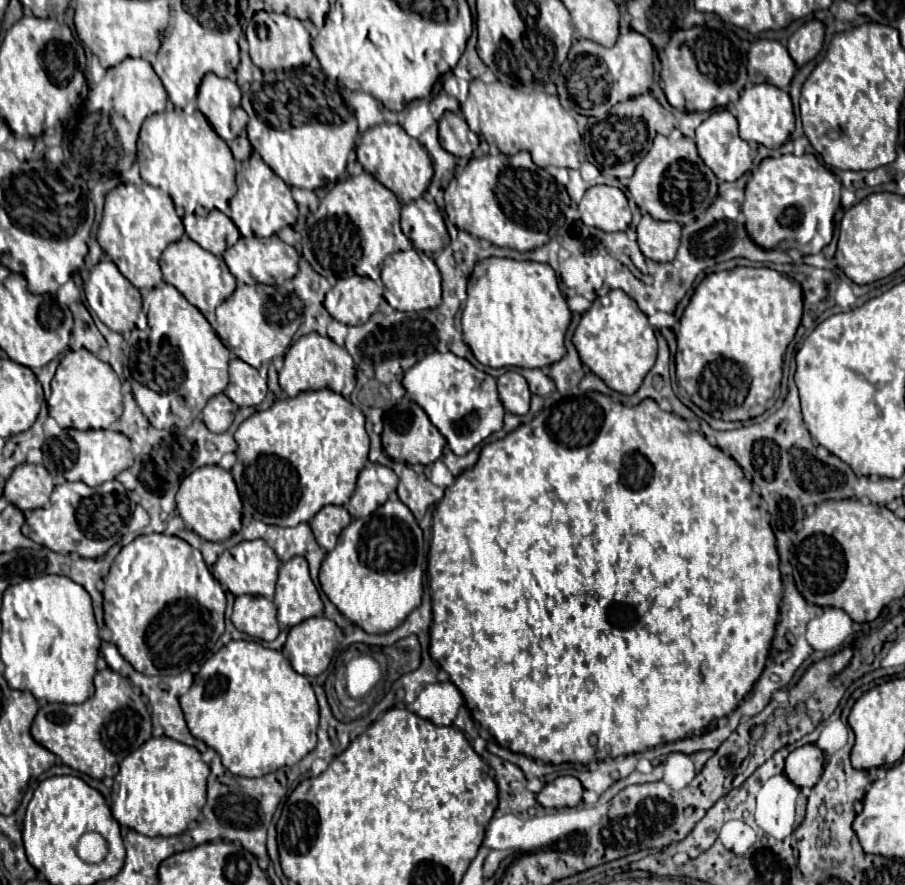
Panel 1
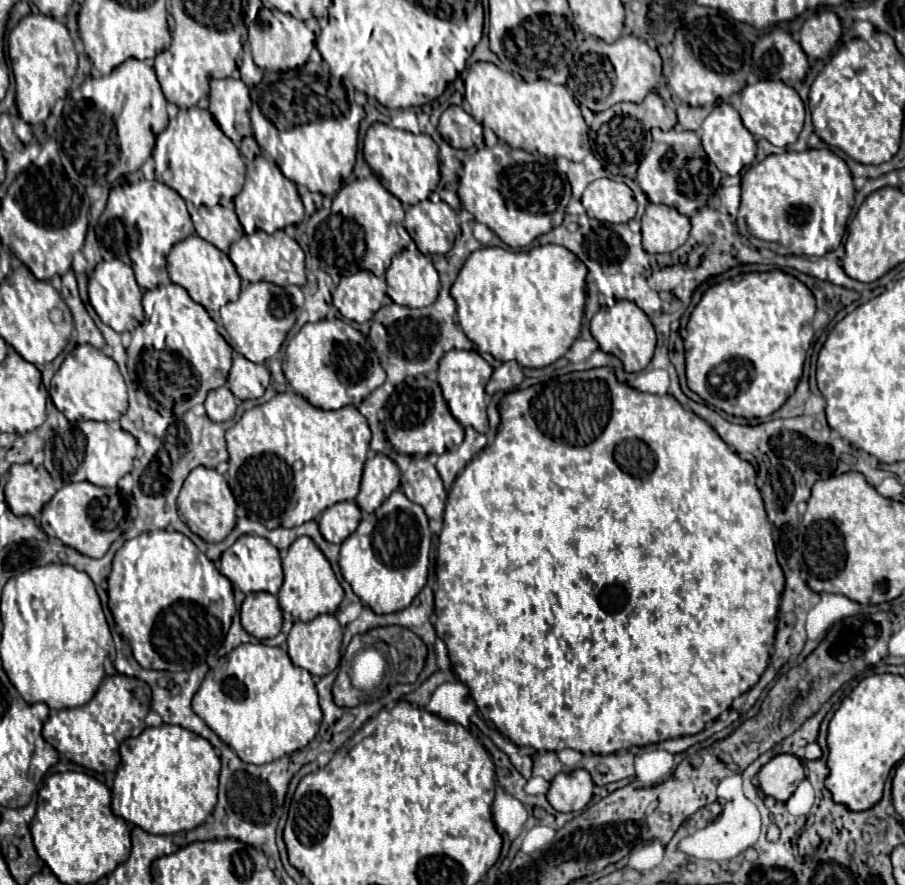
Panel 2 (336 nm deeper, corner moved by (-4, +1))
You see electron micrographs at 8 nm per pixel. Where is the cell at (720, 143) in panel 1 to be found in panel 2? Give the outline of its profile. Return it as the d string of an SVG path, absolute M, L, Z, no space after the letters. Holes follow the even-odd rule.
M729 103L715 105L715 109L703 121L701 129L703 129L703 135L701 135L703 149L709 157L709 161L713 161L719 171L723 171L727 175L737 175L745 165L749 165L755 159L757 143L753 139L753 135L741 125L741 117L733 105L729 105Z

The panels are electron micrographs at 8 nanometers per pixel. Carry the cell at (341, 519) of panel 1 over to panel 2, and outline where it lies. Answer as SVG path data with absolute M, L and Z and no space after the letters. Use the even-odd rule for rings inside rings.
M343 501L325 509L319 519L319 531L329 543L343 543L359 525L361 511L355 503Z

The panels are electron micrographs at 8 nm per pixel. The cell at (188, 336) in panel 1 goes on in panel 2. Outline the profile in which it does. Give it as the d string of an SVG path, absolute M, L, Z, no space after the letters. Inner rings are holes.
M169 282L142 293L145 335L141 347L127 351L129 369L135 373L137 385L151 397L149 401L157 405L153 409L161 409L161 413L169 417L171 407L171 413L181 417L185 411L203 403L209 391L225 385L233 349L221 337L209 313L195 303L181 285Z

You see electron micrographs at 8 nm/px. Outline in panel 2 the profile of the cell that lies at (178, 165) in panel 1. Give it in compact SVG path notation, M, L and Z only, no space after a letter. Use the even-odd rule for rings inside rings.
M199 107L179 109L177 117L171 121L167 113L167 129L157 135L153 159L155 179L175 189L185 201L191 201L195 207L233 207L233 199L243 187L245 163L235 143L229 141L225 133L221 133L219 125L213 121L213 115Z

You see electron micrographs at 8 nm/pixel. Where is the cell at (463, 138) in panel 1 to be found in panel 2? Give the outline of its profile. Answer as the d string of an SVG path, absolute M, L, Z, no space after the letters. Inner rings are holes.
M453 105L447 108L440 116L437 129L441 137L456 149L469 149L470 147L480 148L484 144L484 138L482 136L483 128L481 124L476 122L462 106Z

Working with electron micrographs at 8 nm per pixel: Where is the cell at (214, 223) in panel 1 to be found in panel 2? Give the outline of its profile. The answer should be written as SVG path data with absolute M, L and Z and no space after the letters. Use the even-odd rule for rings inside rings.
M189 205L189 213L195 223L197 235L207 243L215 245L217 249L221 249L223 253L227 253L229 247L235 241L239 241L245 233L235 215L235 206L229 208L217 205L213 209L207 209L207 207Z

